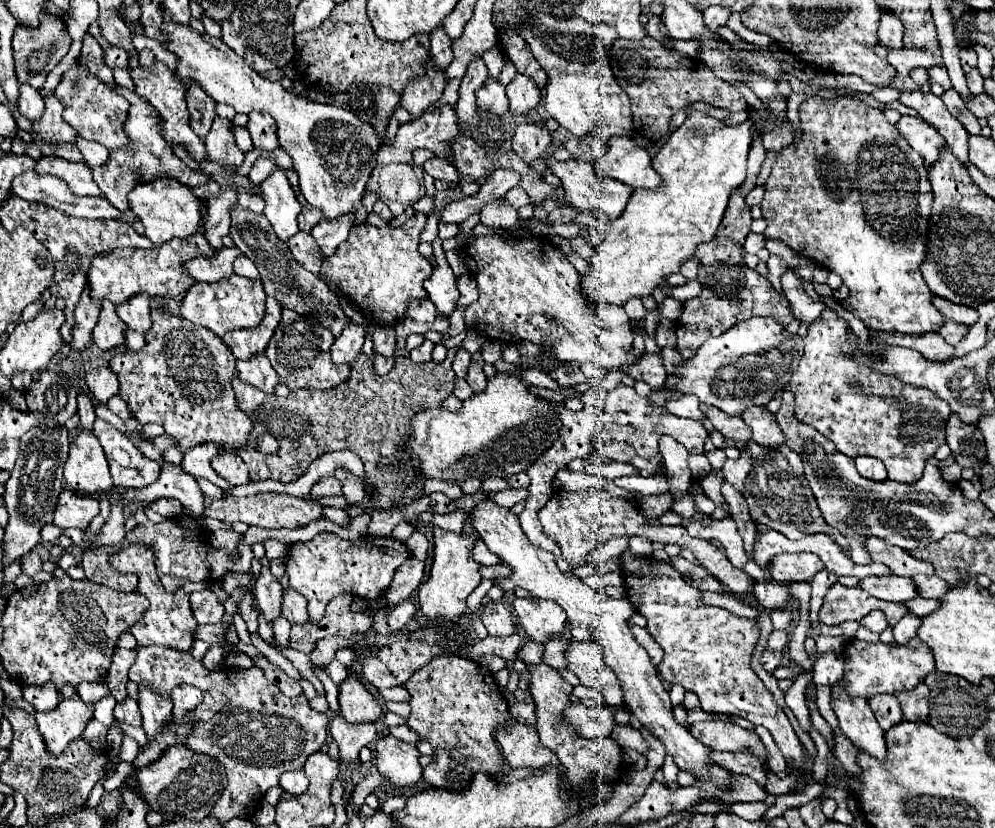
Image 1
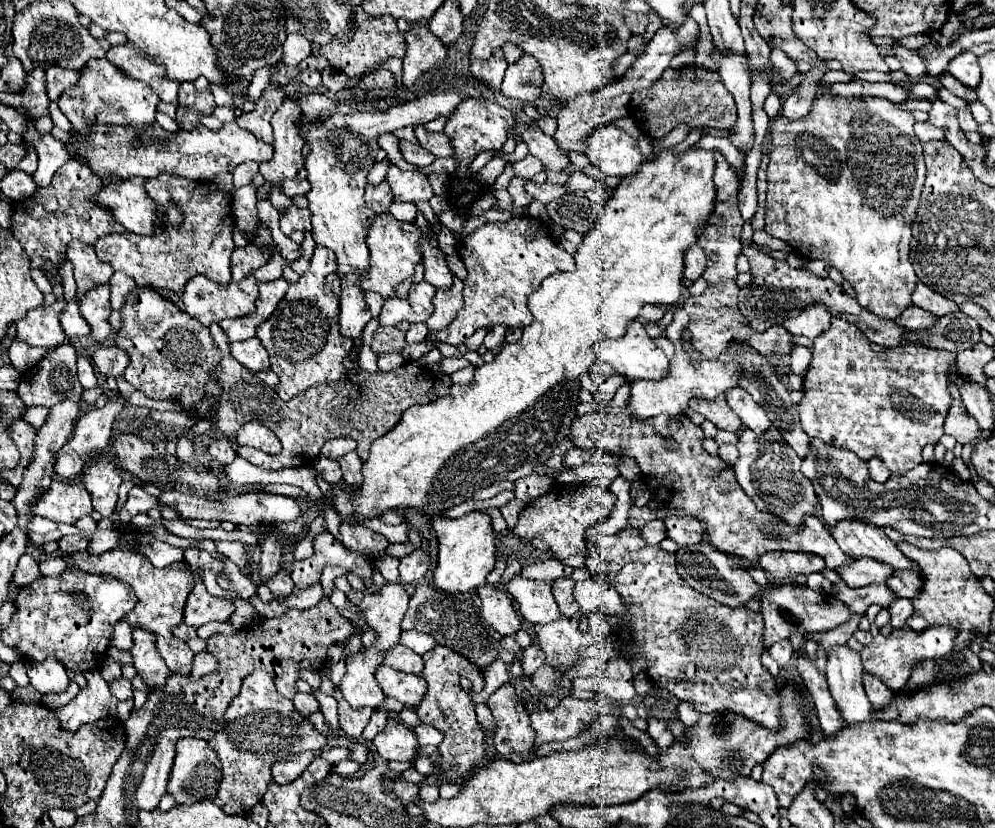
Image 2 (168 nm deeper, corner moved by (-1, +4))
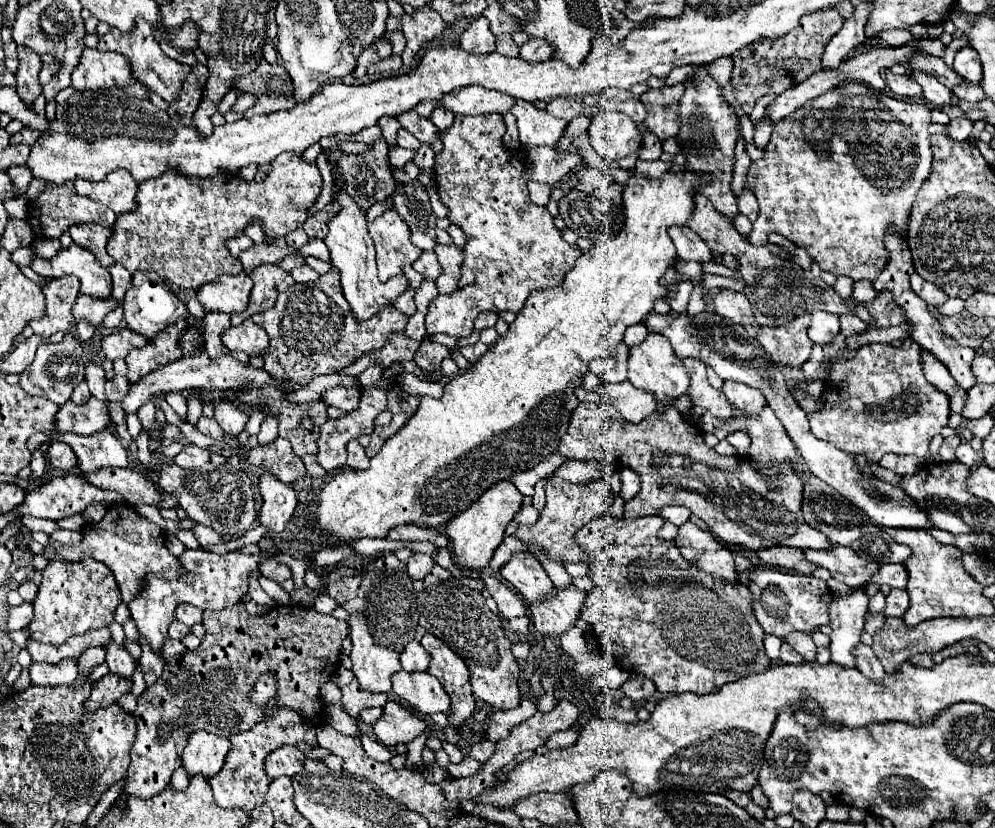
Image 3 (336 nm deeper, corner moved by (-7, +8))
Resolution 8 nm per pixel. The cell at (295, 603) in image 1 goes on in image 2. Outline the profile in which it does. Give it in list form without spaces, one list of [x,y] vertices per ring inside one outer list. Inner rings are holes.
[[[280,571],[272,581],[268,581],[268,587],[270,587],[274,599],[278,599],[278,601],[288,599],[292,595],[292,591],[294,591],[294,583],[292,583],[290,575],[284,573],[284,571]]]

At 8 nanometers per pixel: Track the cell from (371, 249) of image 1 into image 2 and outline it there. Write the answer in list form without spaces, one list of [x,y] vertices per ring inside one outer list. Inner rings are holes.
[[[390,213],[376,215],[374,223],[370,225],[370,233],[366,237],[366,245],[370,249],[370,269],[360,277],[360,285],[366,291],[376,291],[384,299],[394,295],[394,289],[414,275],[416,265],[422,261],[420,243],[424,241],[422,233],[416,229],[414,221],[402,223],[396,221]]]

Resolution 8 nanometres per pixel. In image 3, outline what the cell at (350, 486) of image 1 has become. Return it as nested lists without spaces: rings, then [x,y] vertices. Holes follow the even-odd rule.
[[[354,439],[348,443],[348,467],[350,469],[366,469],[368,457],[364,453],[364,447]]]

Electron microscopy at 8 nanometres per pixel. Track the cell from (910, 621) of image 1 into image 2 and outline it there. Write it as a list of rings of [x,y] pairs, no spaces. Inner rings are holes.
[[[896,599],[890,607],[888,607],[888,611],[890,611],[890,625],[894,627],[894,629],[902,629],[904,625],[906,625],[906,621],[908,621],[908,617],[914,613],[914,607],[912,607],[912,601],[910,599]]]

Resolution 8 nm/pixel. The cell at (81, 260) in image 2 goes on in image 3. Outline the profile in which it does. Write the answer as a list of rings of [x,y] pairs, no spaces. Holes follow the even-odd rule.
[[[80,223],[80,225],[72,225],[68,233],[72,235],[74,243],[90,249],[104,267],[110,267],[114,263],[114,259],[106,253],[106,243],[114,233],[112,227],[104,227],[100,223]]]

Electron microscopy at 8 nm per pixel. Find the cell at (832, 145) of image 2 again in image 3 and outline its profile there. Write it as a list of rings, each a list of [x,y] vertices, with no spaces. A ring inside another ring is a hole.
[[[852,81],[852,93],[850,95],[828,91],[828,93],[824,93],[824,95],[812,99],[812,101],[806,101],[806,105],[802,105],[790,117],[784,117],[782,121],[774,123],[770,141],[764,147],[764,157],[758,159],[758,161],[752,161],[752,165],[750,165],[750,171],[746,175],[746,189],[750,189],[756,195],[756,199],[760,201],[760,215],[754,221],[752,231],[748,235],[744,235],[744,239],[750,241],[752,245],[766,245],[768,243],[768,235],[770,233],[778,233],[778,235],[784,235],[786,239],[790,239],[794,245],[804,247],[810,253],[810,257],[818,263],[818,267],[822,271],[828,271],[828,273],[834,273],[834,275],[846,275],[852,281],[858,281],[858,279],[876,281],[878,273],[882,272],[884,263],[888,261],[888,253],[886,253],[886,247],[884,247],[886,225],[894,223],[902,231],[908,229],[910,205],[914,203],[914,197],[916,197],[918,189],[922,187],[922,183],[930,175],[932,153],[930,153],[928,125],[930,125],[930,109],[924,103],[898,101],[898,99],[888,97],[884,93],[878,93],[878,91],[874,91],[868,85],[862,85],[858,81]]]

